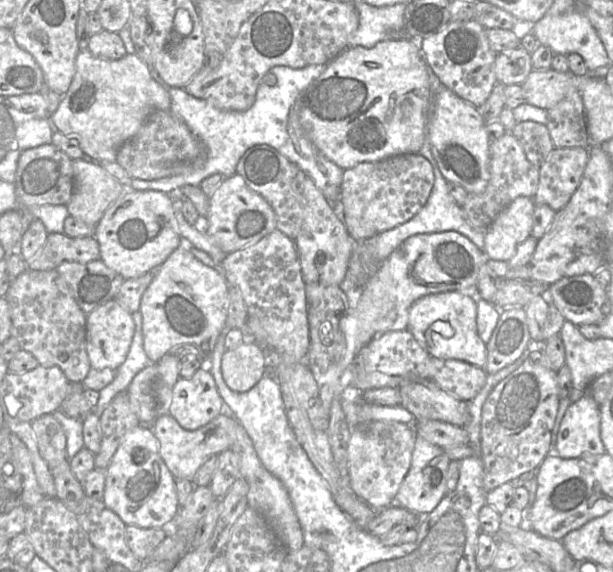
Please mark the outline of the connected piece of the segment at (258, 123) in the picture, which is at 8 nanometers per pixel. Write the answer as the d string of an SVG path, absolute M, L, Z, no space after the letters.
M150 67L149 70L152 78L170 96L169 111L183 121L192 134L206 147L208 158L205 165L194 172L156 180L132 179L128 189L169 193L185 186L199 187L205 178L214 174L220 174L225 178L232 177L236 174L239 159L247 149L254 145L266 144L302 169L332 204L334 212L343 221L341 185L344 170L324 157L304 132L300 122L300 107L304 93L299 93L298 87L283 87L283 82L282 85L267 86L261 82L256 92L255 102L248 110L225 111L186 93L183 88L169 86L154 67Z

